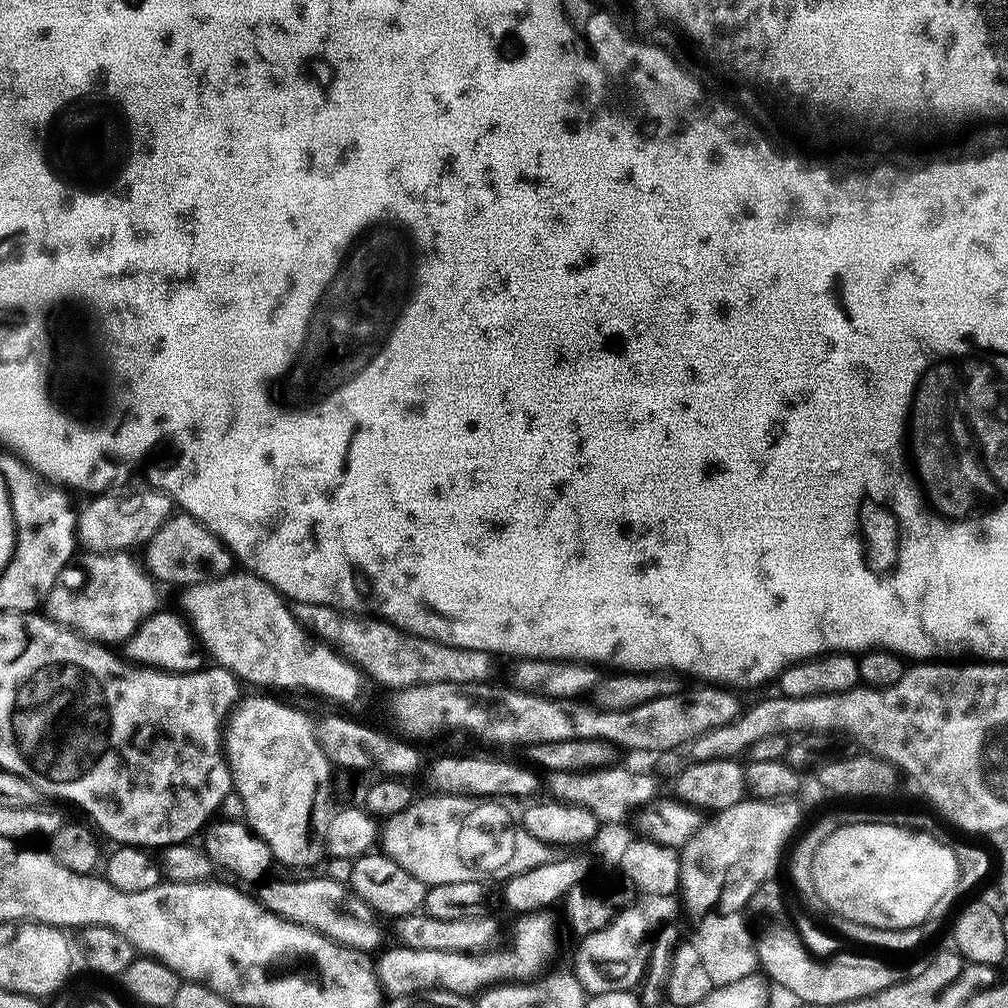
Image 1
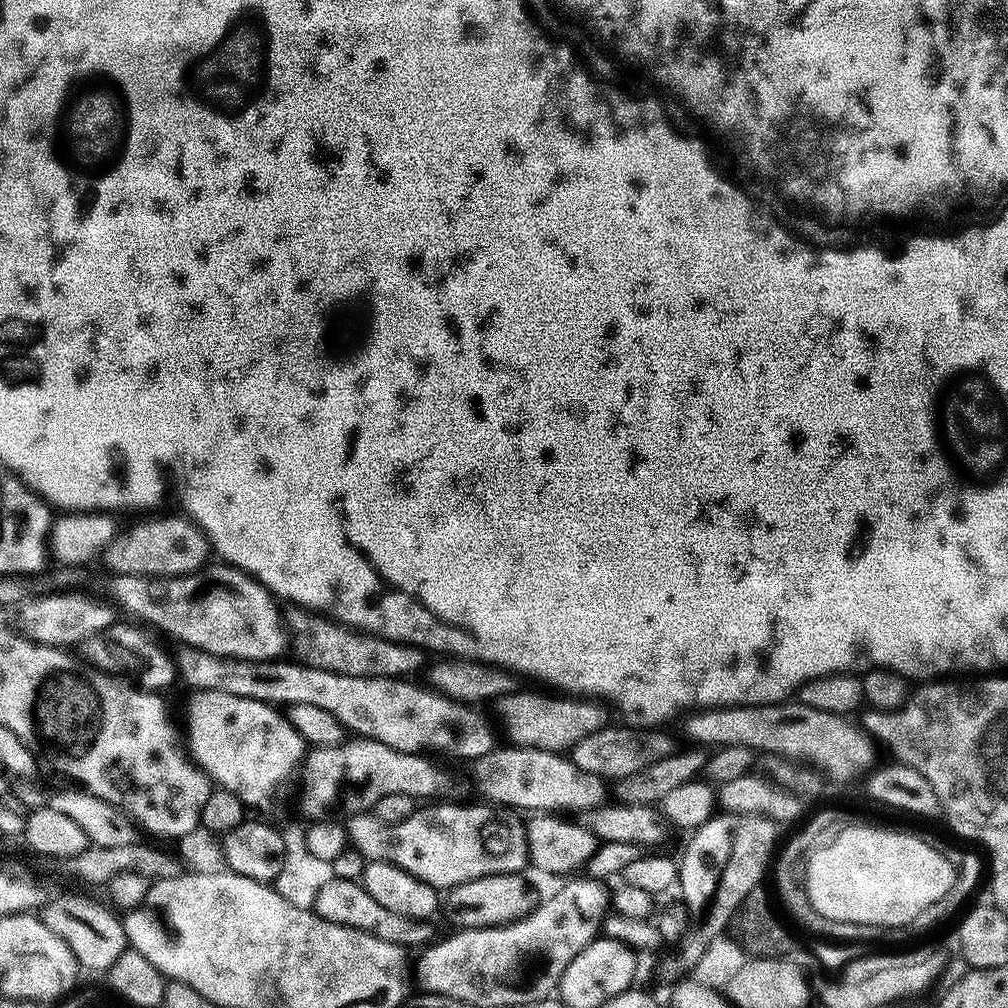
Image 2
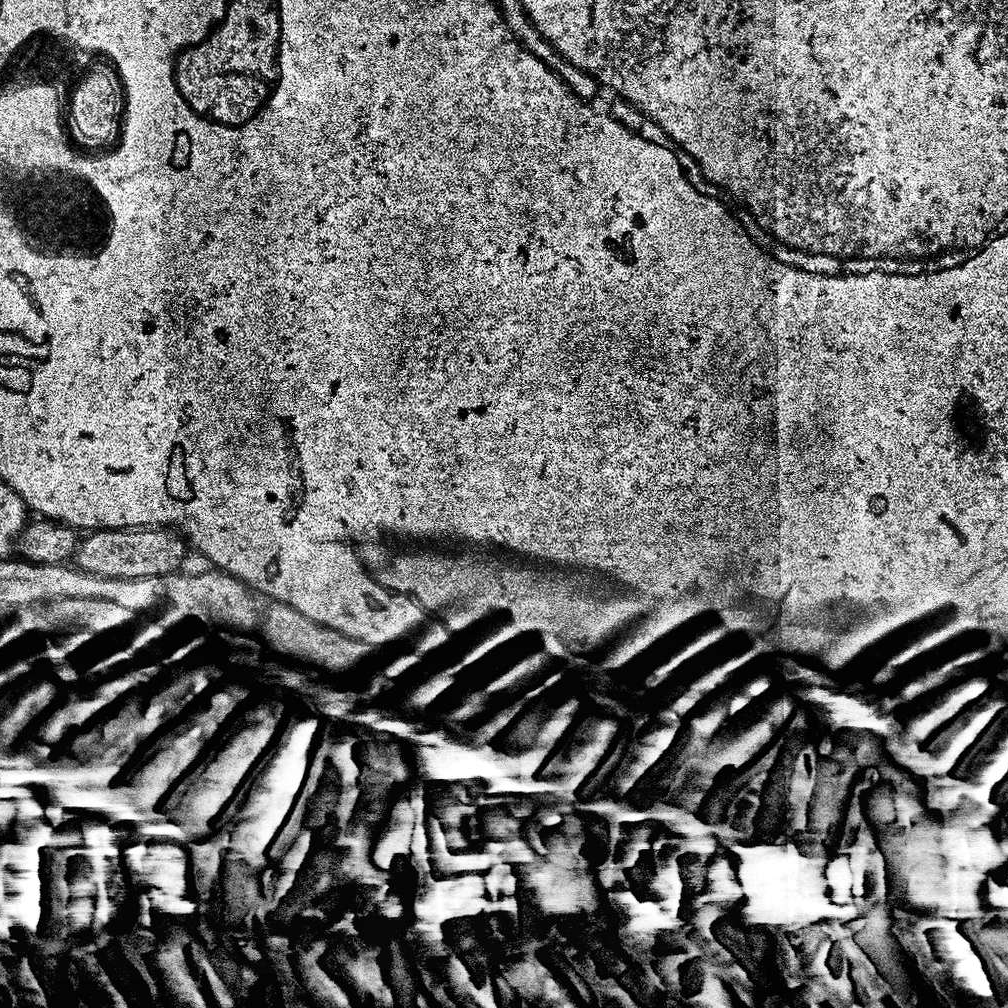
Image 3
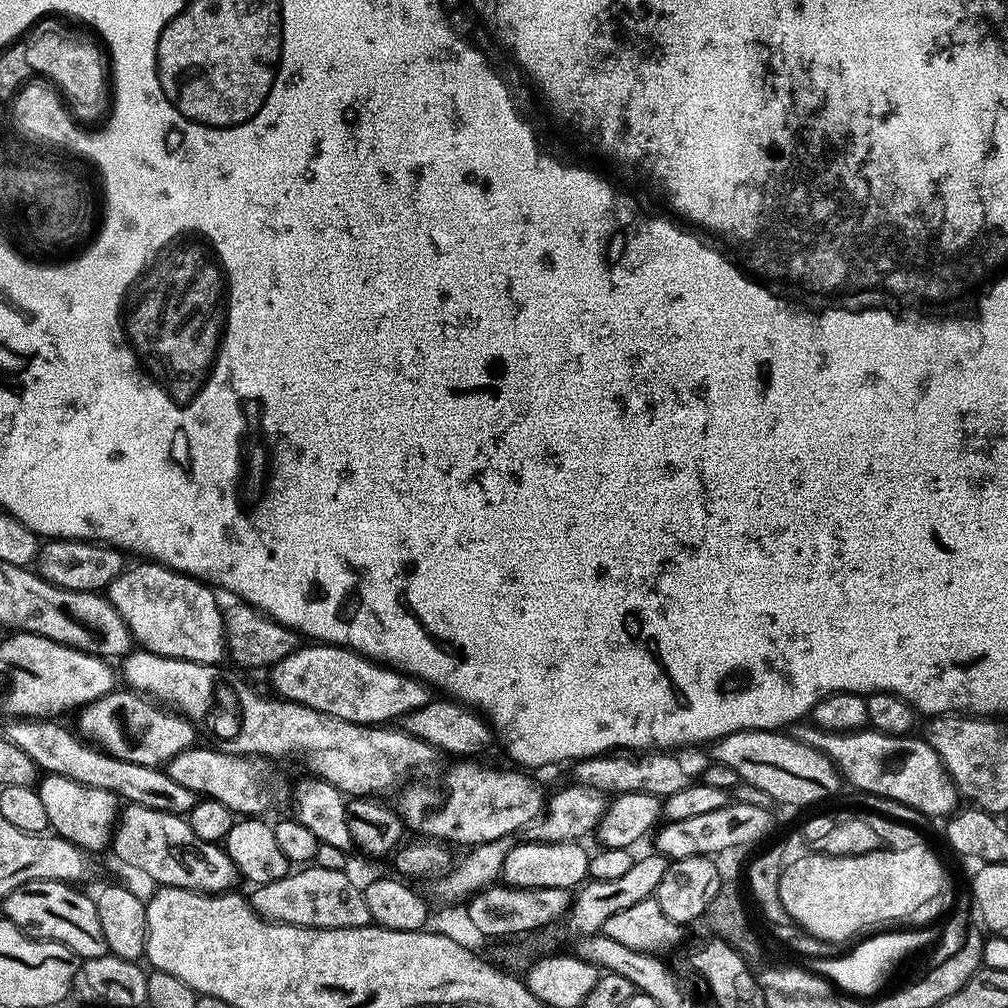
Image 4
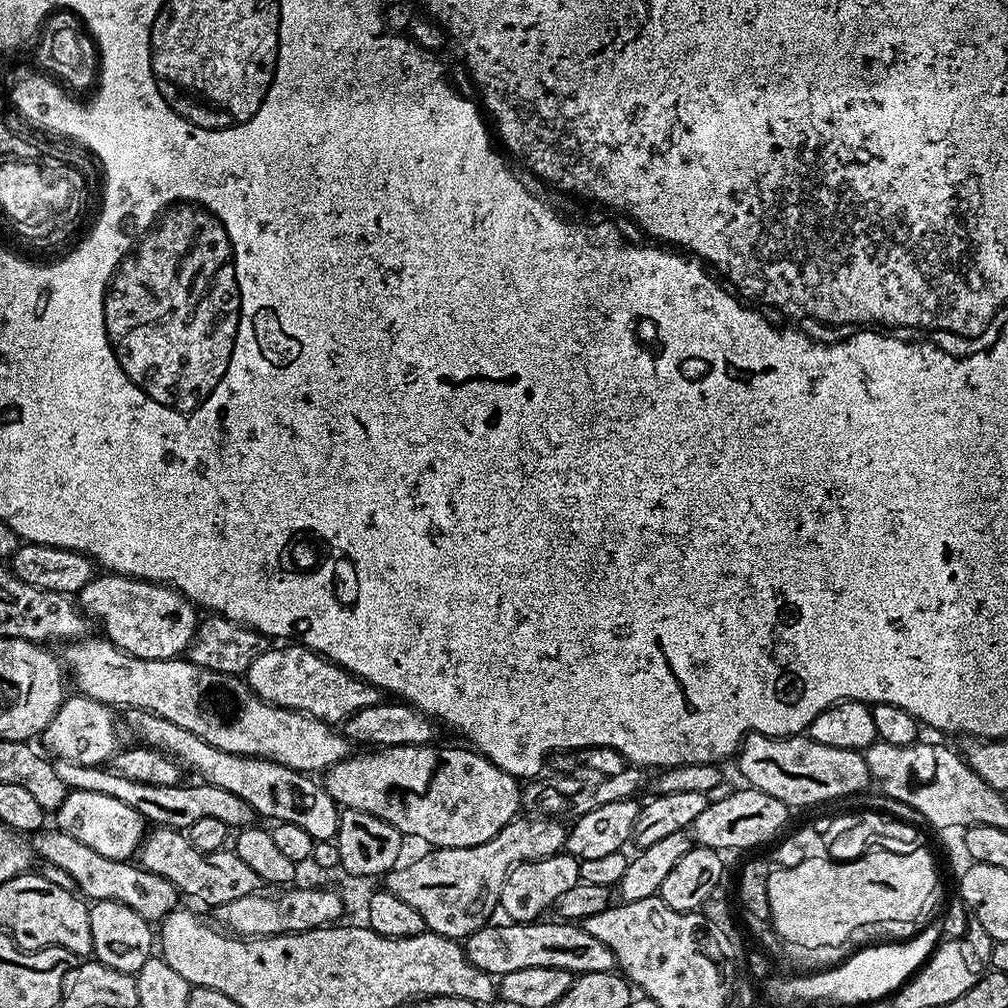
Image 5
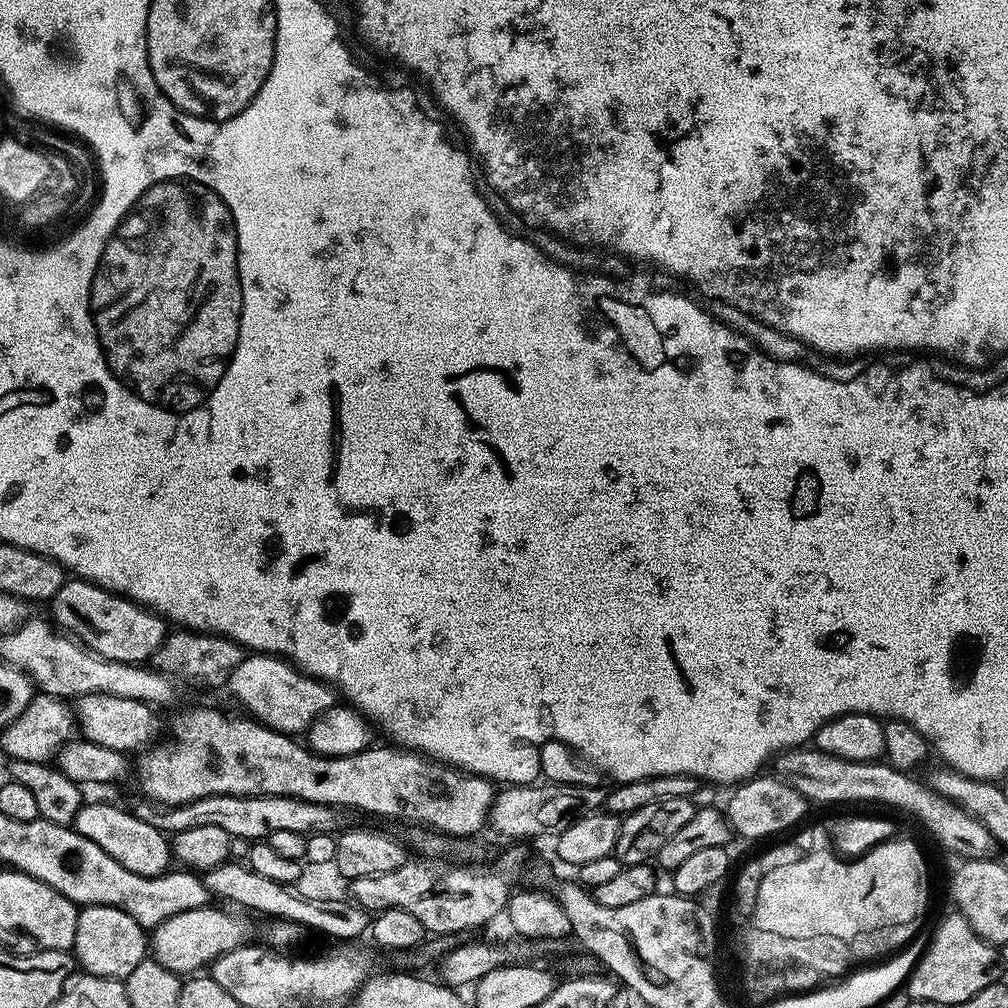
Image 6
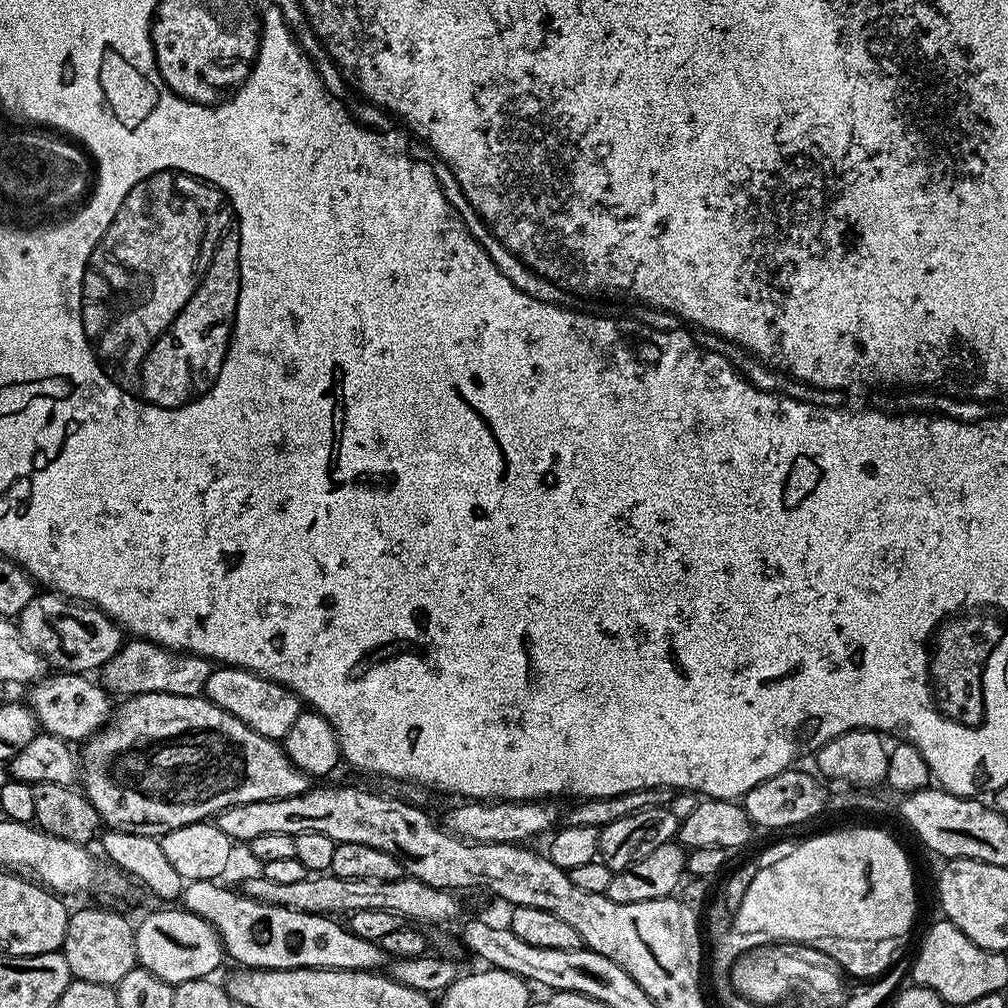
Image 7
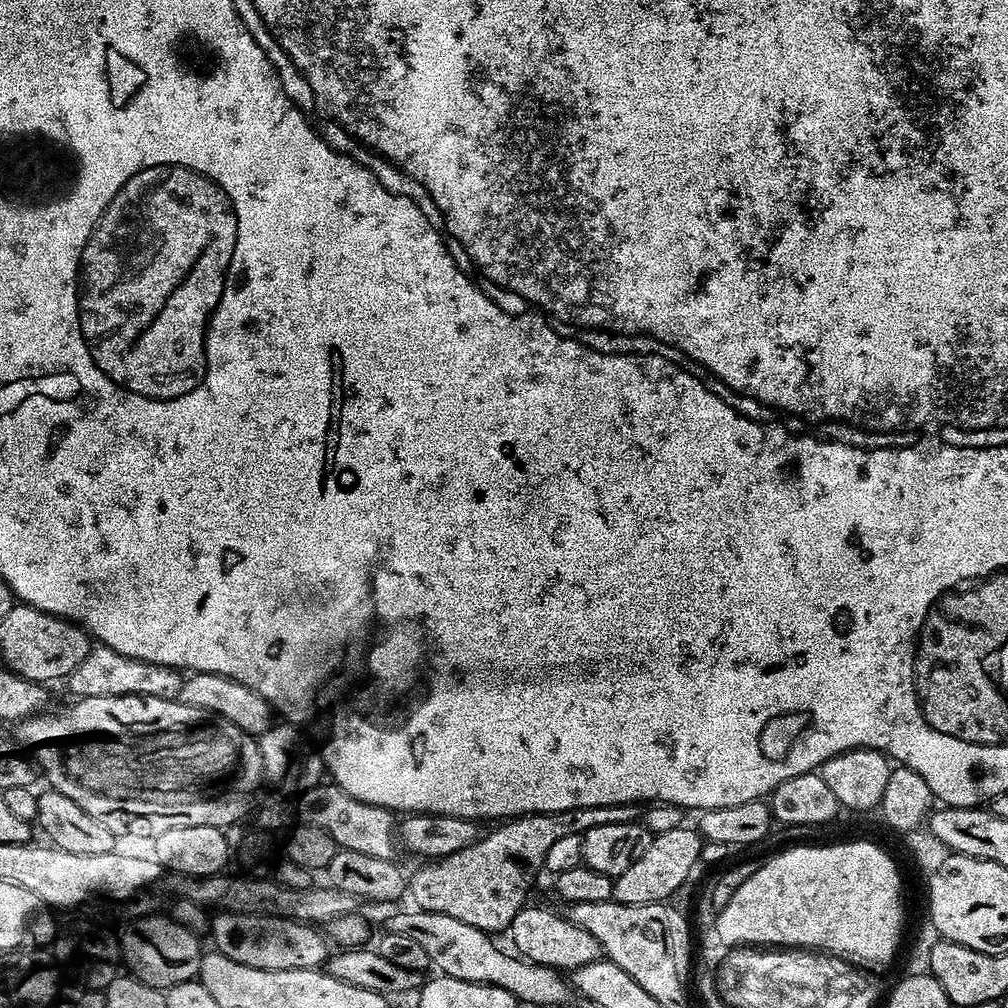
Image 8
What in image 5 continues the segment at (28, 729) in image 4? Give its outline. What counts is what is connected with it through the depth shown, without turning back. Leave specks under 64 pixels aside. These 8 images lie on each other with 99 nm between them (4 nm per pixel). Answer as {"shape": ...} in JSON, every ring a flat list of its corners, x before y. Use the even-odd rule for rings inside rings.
{"shape":[[56,760,58,778,66,782,69,790,91,790,98,794,106,794,117,802,126,802,130,810,138,810,149,825,161,828,188,830,196,822,206,818,224,822,230,830,249,827,253,823,254,813,251,806,238,794,230,794,230,790,222,790,222,786,194,782,181,782,170,786,154,786,146,782,134,782,122,774,113,772,111,767,98,764,76,764,73,760]]}

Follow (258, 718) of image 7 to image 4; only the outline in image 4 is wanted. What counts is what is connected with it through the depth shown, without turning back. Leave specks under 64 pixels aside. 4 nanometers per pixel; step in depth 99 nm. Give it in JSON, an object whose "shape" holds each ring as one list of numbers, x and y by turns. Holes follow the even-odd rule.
{"shape":[[314,642,308,647,298,646,286,654,286,658,272,665,271,691,279,699,337,716,346,722,377,726,399,721,429,702,430,688,423,680,377,664,367,656,359,656,357,652,341,648,338,644]]}

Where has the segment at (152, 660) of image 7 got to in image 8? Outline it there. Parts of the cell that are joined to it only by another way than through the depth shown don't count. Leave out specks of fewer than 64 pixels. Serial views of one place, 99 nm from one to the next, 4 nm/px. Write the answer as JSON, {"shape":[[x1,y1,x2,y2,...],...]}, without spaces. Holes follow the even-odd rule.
{"shape":[[94,646,82,658,82,662,66,678,66,685,76,698,110,698,111,696,149,696,150,698,166,698,179,700,184,676,177,669,162,666,154,662,142,662,138,658,130,658,126,654,118,654,118,650,110,650,103,646]]}

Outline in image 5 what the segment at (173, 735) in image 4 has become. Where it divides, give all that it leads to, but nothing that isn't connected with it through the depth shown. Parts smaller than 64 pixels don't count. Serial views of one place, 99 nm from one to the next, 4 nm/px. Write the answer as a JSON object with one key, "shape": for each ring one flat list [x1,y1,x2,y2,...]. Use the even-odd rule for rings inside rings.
{"shape":[[79,694,65,695,62,706,44,727,42,741,44,740,45,745,43,744,43,747,56,760,73,760,76,764,103,765,118,751,116,720,112,716,115,716,113,709,94,698]]}

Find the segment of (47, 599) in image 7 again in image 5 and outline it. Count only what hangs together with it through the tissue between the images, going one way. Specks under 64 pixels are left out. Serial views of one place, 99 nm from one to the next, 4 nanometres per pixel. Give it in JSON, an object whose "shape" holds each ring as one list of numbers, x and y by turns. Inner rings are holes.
{"shape":[[93,575,92,581,78,594,78,607,93,625,100,624,104,631,101,632,103,639,134,658,175,660,187,653,188,644,194,638,198,627,198,609,181,592,167,584,156,584,153,580,133,580,131,576]]}

